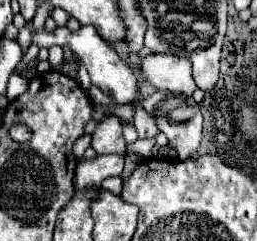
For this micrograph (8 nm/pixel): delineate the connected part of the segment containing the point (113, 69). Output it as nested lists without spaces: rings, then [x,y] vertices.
[[[59,27],[55,29],[55,33],[33,33],[33,43],[37,43],[39,47],[51,47],[51,45],[69,45],[71,51],[81,59],[81,63],[85,65],[85,69],[89,71],[91,83],[95,87],[99,87],[105,95],[109,95],[115,103],[127,105],[133,103],[139,97],[139,85],[137,85],[137,77],[131,71],[131,67],[117,55],[115,47],[107,41],[103,41],[99,37],[99,33],[95,31],[95,27],[79,27],[79,31],[69,31],[67,27]]]

